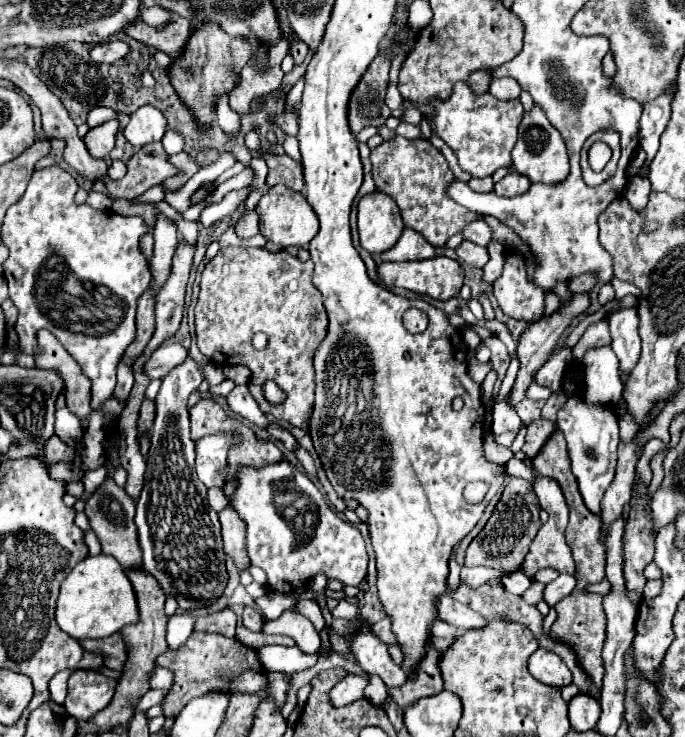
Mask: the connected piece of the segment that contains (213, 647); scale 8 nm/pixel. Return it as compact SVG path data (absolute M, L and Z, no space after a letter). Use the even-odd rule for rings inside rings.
M192 632L188 642L178 650L166 650L160 660L156 660L158 666L168 668L176 674L174 686L168 690L168 694L162 700L164 716L176 718L182 708L198 696L210 694L210 692L224 692L224 694L258 694L268 692L270 682L266 670L262 668L258 654L254 648L244 646L236 638L226 638L220 634L204 634L204 632Z

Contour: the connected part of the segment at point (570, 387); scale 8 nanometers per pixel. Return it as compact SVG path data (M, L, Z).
M570 368L564 376L564 392L568 396L566 406L558 412L556 426L564 432L564 438L568 442L568 456L572 462L572 472L578 480L580 494L584 498L586 508L600 518L600 500L610 486L616 470L616 448L620 442L618 436L618 418L614 408L592 408L586 406L584 400L580 400L578 392L578 368Z

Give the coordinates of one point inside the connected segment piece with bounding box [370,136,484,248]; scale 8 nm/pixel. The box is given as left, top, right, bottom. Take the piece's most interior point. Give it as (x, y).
(415, 174)

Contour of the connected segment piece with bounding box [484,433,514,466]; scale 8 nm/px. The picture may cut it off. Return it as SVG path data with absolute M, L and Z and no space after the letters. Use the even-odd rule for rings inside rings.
M492 433L484 436L484 455L488 462L500 464L500 466L505 466L509 460L514 458L510 448L502 448L500 444L498 446L494 444L494 435Z

